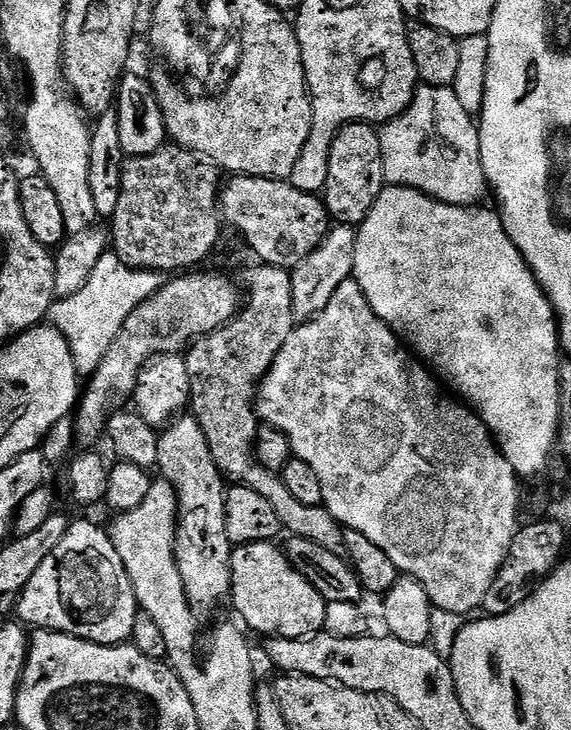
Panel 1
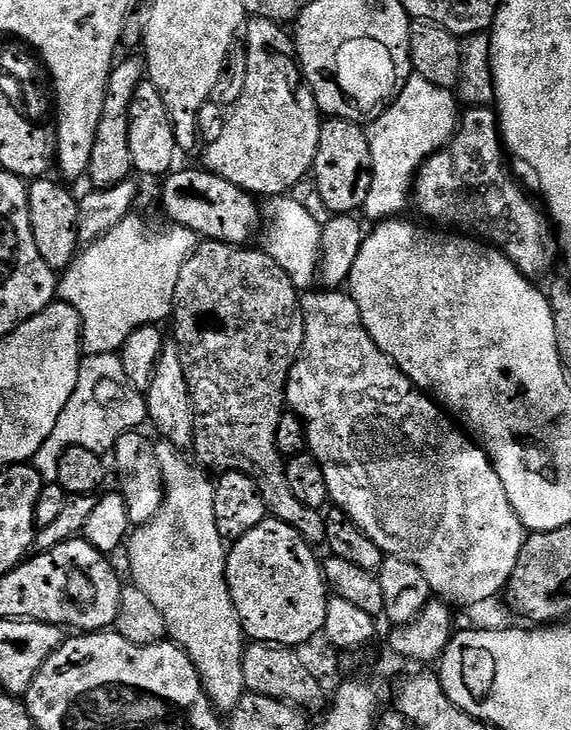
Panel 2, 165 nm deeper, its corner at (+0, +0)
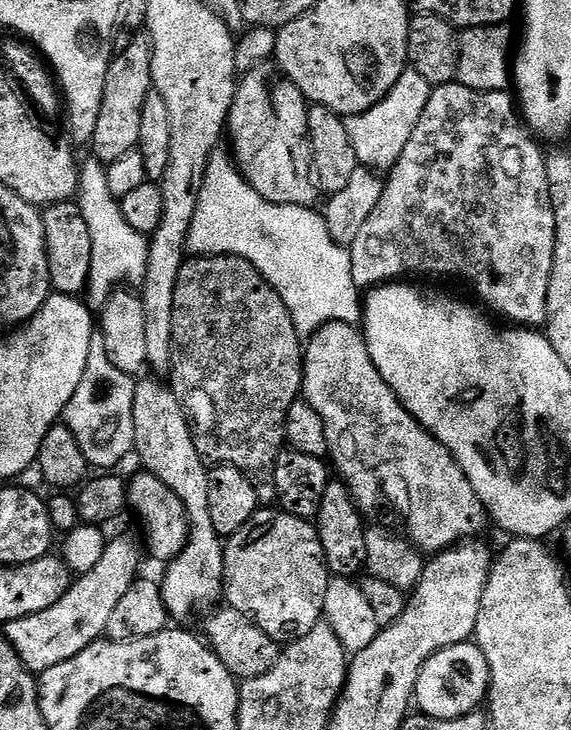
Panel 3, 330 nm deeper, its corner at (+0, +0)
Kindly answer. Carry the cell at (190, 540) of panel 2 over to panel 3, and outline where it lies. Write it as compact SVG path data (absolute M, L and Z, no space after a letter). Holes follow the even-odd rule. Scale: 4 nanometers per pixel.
M141 379L134 394L134 452L137 457L140 455L144 463L141 465L166 482L166 486L170 486L186 506L190 525L188 544L182 554L167 565L168 573L160 584L169 617L173 621L184 622L180 620L190 619L195 612L207 613L221 603L224 596L225 541L210 522L210 468L194 446L192 425L188 423L184 405L167 383L151 379Z

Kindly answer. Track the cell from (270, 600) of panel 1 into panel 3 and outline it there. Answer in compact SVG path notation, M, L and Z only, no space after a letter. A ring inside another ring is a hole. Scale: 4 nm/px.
M272 506L265 507L263 510L254 513L250 518L250 522L246 522L246 526L242 526L242 530L238 530L233 536L227 537L224 545L224 596L226 597L227 607L238 610L243 616L248 616L268 637L284 646L291 644L293 640L298 638L306 638L306 634L310 634L310 630L314 630L314 626L321 623L329 579L328 564L324 561L322 542L318 538L315 527L309 521L297 516L291 516L290 513L277 510Z

